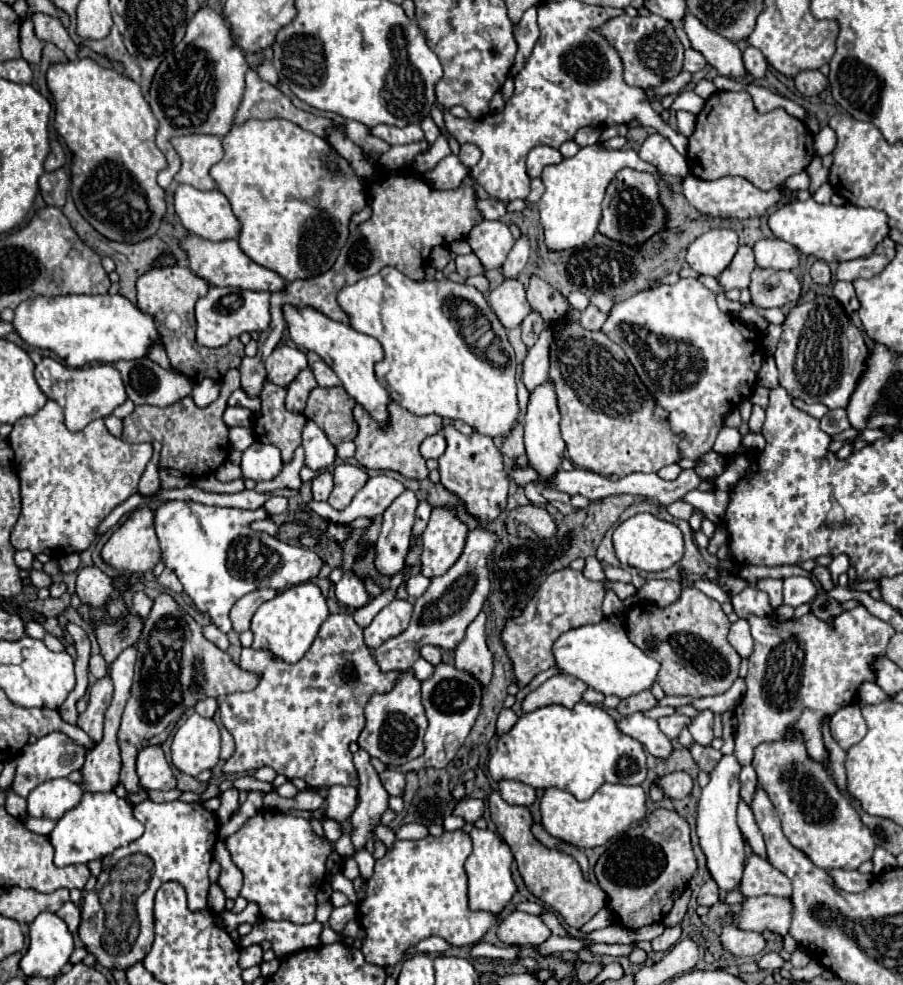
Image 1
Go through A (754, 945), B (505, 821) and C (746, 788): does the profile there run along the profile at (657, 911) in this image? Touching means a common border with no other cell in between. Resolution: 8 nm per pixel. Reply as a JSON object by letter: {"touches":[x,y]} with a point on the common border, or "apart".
{"A":"apart","B":{"touches":[604,892]},"C":"apart"}

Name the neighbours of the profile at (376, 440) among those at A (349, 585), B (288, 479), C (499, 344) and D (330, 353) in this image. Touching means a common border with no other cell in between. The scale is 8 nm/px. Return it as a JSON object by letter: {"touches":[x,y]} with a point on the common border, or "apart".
{"A":"apart","B":"apart","C":{"touches":[414,413]},"D":{"touches":[373,417]}}

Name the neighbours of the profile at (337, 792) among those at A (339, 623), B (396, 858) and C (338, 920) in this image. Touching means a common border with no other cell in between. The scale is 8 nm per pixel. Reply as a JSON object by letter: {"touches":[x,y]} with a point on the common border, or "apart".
{"A":{"touches":[343,785]},"B":"apart","C":"apart"}

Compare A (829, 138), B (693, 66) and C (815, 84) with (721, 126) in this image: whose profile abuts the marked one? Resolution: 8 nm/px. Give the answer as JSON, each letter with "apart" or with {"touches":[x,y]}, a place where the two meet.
{"A":{"touches":[814,145]},"B":"apart","C":"apart"}

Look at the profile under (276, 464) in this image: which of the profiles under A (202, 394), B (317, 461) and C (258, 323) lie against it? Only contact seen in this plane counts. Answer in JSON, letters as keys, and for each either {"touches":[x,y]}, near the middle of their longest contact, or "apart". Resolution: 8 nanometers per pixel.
{"A":"apart","B":"apart","C":"apart"}

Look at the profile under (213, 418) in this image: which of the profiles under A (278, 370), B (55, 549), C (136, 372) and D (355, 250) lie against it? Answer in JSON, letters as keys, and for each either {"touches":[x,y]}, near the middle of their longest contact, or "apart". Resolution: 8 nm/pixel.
{"A":"apart","B":{"touches":[135,442]},"C":{"touches":[162,407]},"D":{"touches":[240,378]}}

